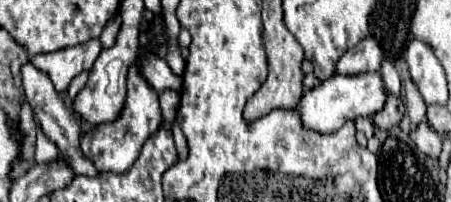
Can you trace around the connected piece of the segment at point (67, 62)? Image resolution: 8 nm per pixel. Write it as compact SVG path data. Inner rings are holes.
M89 40L73 48L39 54L31 60L31 64L35 64L35 68L45 72L51 78L51 82L55 84L55 90L61 94L69 88L69 82L73 80L73 76L93 66L99 52L101 52L99 40Z

